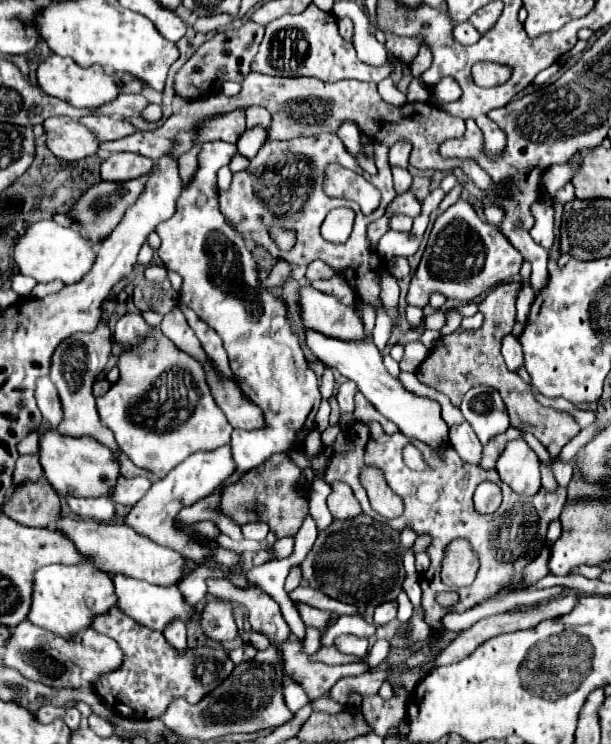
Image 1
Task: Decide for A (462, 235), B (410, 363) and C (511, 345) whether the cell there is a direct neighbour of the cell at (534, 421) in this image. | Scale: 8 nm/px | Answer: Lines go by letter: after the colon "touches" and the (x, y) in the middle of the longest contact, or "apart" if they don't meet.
A: touches (505, 282)
B: touches (422, 362)
C: touches (502, 355)

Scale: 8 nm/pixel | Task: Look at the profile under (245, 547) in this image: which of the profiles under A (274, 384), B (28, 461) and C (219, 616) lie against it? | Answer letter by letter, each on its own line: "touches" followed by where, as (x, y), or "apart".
A: touches (230, 536)
B: apart
C: apart

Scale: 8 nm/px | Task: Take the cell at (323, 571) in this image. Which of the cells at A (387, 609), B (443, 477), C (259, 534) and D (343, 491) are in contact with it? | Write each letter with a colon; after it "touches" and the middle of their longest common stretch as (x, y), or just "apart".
A: touches (385, 601)
B: touches (391, 526)
C: apart
D: touches (346, 518)

